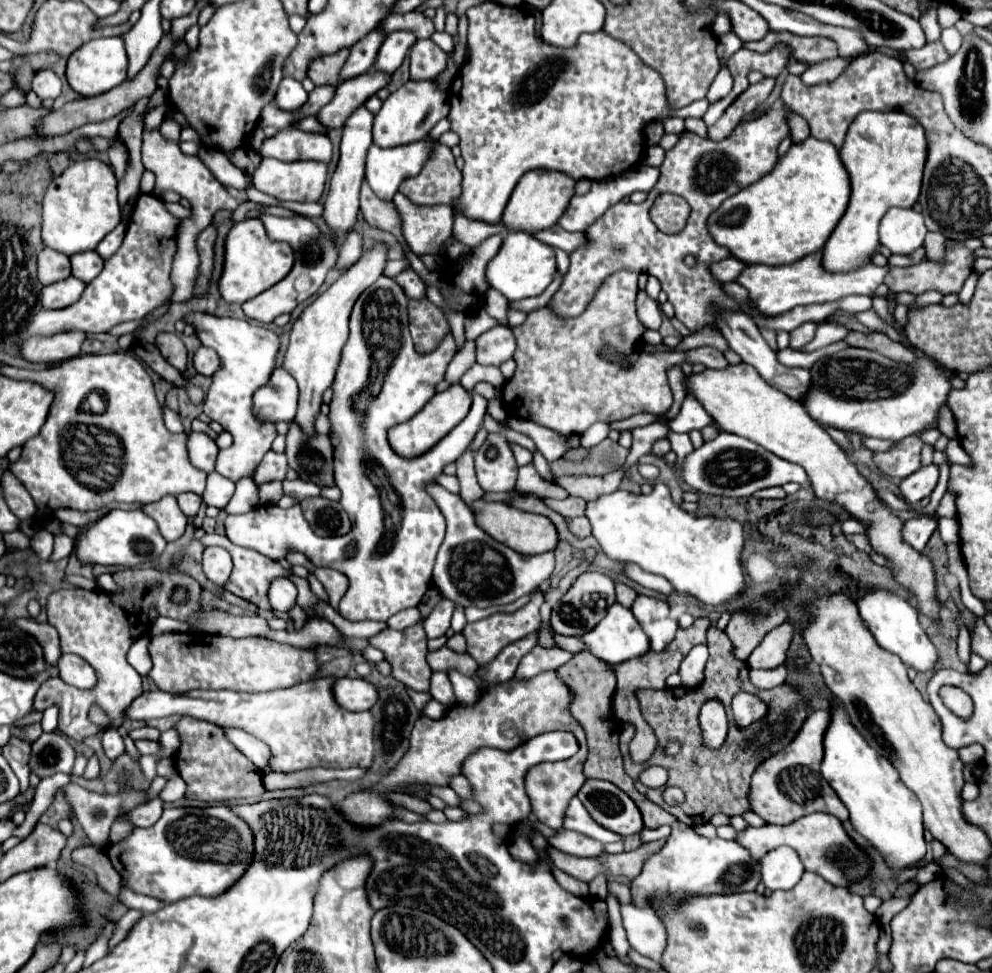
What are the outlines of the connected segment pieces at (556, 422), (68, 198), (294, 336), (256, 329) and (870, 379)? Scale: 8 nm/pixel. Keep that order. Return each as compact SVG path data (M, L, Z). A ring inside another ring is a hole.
M620 269L612 273L608 279L604 279L602 287L598 287L598 293L594 295L592 303L588 303L586 311L578 317L562 319L540 308L527 315L524 325L512 329L518 345L514 353L516 373L502 387L502 405L508 411L508 415L530 419L562 435L570 435L570 433L582 435L596 421L614 423L614 421L628 419L636 413L664 415L672 405L672 391L666 379L666 369L672 365L680 365L682 361L702 363L710 369L724 369L728 365L724 355L714 347L698 347L686 353L654 353L654 355L636 351L636 341L642 339L642 333L644 333L644 325L638 321L636 307L634 307L636 293L638 293L638 275L640 275L638 271L628 271L628 269ZM604 343L610 343L618 351L624 351L624 355L630 355L632 357L630 365L620 367L620 365L608 363L606 359L600 359L598 351Z
M98 159L76 161L62 175L54 177L44 195L44 245L68 257L96 249L96 245L120 223L116 185L114 171Z
M374 241L374 245L362 253L358 263L350 267L346 273L342 273L334 285L330 285L314 303L310 303L292 325L290 345L286 349L282 367L298 381L300 401L298 401L298 413L294 421L306 433L316 433L314 415L320 409L322 393L332 385L340 351L348 339L348 321L350 321L352 307L360 297L360 293L384 273L386 261L388 261L388 245L384 241Z
M188 313L182 317L186 325L194 325L196 335L204 347L210 347L218 353L222 367L214 373L210 391L204 399L204 413L222 425L234 439L232 447L222 449L216 460L216 471L232 481L240 481L242 477L252 477L254 469L262 461L262 457L270 451L270 445L276 437L276 427L272 423L256 421L252 415L252 395L258 387L268 383L270 373L274 371L274 359L280 347L276 333L266 327L252 325L240 319L220 319L210 313Z
M846 347L830 357L824 357L816 361L810 371L812 371L812 389L808 389L808 395L804 395L802 405L812 419L846 433L888 441L900 441L924 427L936 425L938 409L942 403L946 403L948 391L952 387L948 377L942 371L938 371L938 363L928 357L920 357L916 365L904 365L876 351L860 347Z

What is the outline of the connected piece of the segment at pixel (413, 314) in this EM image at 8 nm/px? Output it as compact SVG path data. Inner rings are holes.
M410 299L408 311L410 311L410 333L416 351L420 353L432 351L450 329L444 313L428 299L422 301Z

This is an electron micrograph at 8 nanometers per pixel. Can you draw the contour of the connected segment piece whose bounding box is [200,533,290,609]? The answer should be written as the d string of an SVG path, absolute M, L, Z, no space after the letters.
M204 535L200 539L204 545L218 545L224 547L234 561L234 569L232 575L228 579L228 583L224 585L224 589L232 591L234 595L262 607L262 609L270 609L268 605L268 585L274 577L288 577L290 571L282 569L280 563L276 563L274 559L246 549L246 547L238 547L234 545L226 535Z

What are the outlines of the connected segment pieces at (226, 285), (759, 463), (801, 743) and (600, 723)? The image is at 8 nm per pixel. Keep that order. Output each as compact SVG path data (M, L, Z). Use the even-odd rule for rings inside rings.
M244 219L242 223L234 225L226 237L224 249L226 249L224 269L218 281L218 289L220 289L222 299L228 303L242 305L248 299L270 289L272 285L276 285L280 279L284 279L290 273L292 263L294 263L294 255L288 243L270 241L260 219Z
M720 431L716 439L706 441L700 449L692 451L686 457L684 481L700 493L724 495L724 497L748 497L766 487L786 485L790 481L804 483L806 475L804 475L802 467L788 463L788 461L780 459L778 455L772 455L768 449L764 449L744 437Z
M812 711L804 721L804 727L798 731L796 739L792 739L788 747L768 757L764 763L760 763L760 767L754 771L748 801L750 801L750 809L758 813L766 823L786 825L816 811L836 815L840 821L848 819L848 809L844 807L836 791L832 791L832 787L820 775L820 763L824 753L822 737L828 723L830 723L828 711Z
M578 653L570 663L562 665L556 671L556 675L564 681L564 685L570 687L570 691L574 695L574 699L570 703L570 713L580 723L580 727L586 731L586 737L588 737L588 759L584 763L586 779L604 779L604 781L610 781L616 787L620 787L640 807L646 827L656 829L660 825L672 825L676 819L668 811L664 811L662 807L658 807L656 803L652 803L650 799L640 795L634 787L634 781L624 773L622 755L618 751L620 727L618 727L616 719L612 719L612 695L616 689L616 677L614 677L614 671L610 669L610 665L596 659L590 653Z

